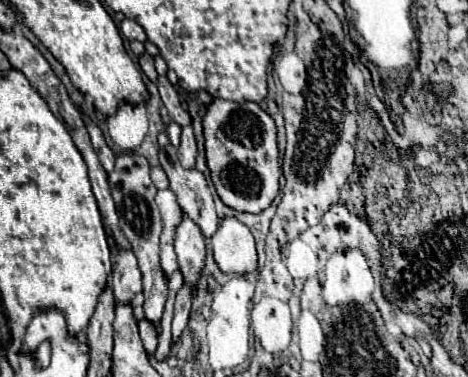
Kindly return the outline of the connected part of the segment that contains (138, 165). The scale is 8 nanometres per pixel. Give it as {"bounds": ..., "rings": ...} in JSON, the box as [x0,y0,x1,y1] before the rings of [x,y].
{"bounds":[108,153,168,329],"rings":[[[122,153],[116,157],[116,167],[108,175],[112,199],[116,203],[116,211],[120,217],[120,227],[122,233],[128,237],[132,243],[132,251],[138,259],[138,267],[142,273],[142,293],[144,293],[144,317],[150,321],[156,329],[160,329],[160,319],[168,295],[166,287],[166,277],[164,271],[160,269],[160,231],[162,231],[162,221],[160,221],[160,211],[158,205],[154,203],[156,187],[150,179],[150,165],[142,155],[136,153]]]}

